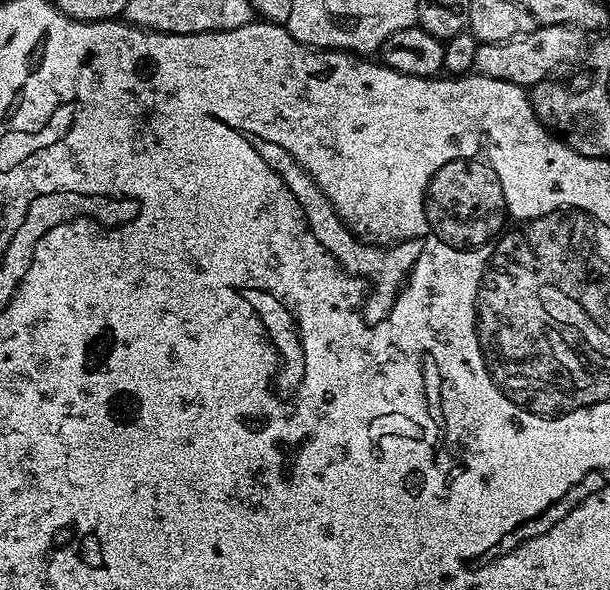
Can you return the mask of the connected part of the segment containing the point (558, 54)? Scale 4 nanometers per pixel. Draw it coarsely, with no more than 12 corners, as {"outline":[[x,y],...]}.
{"outline":[[545,24],[478,43],[472,71],[529,90],[582,59],[586,33]]}

